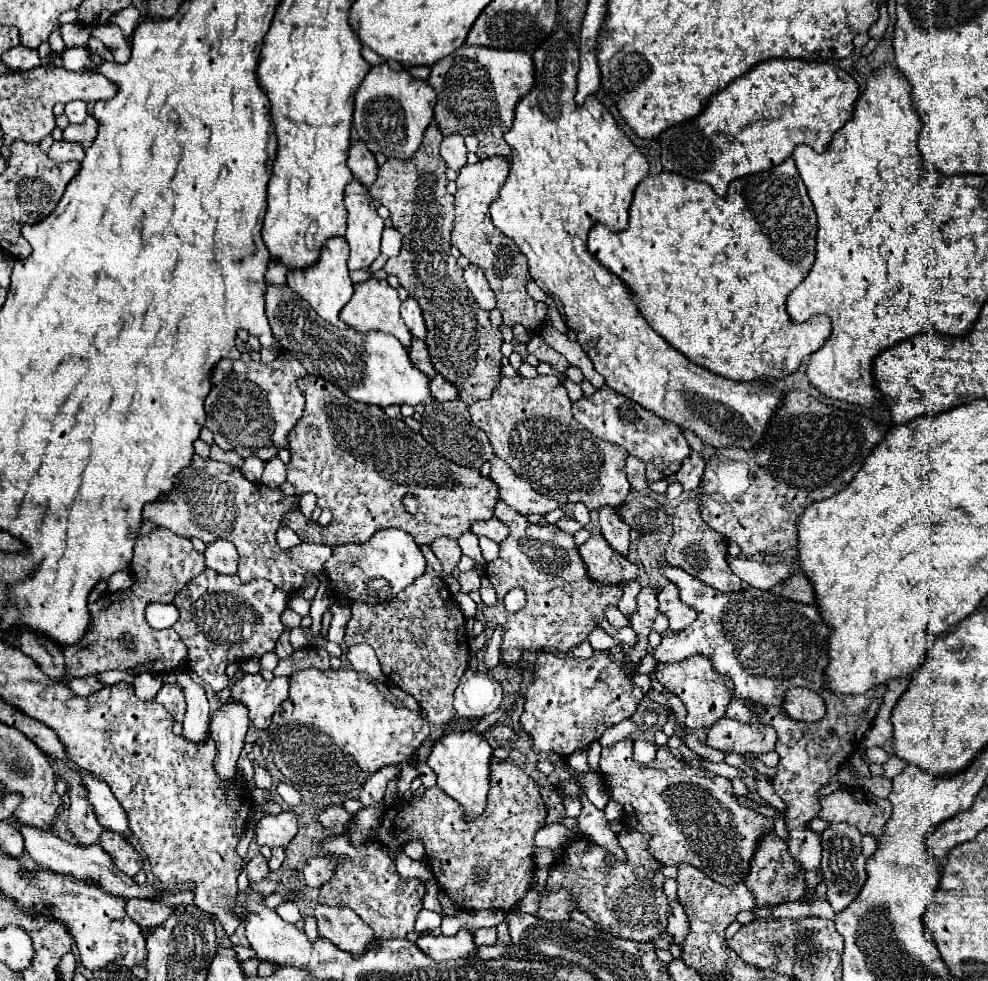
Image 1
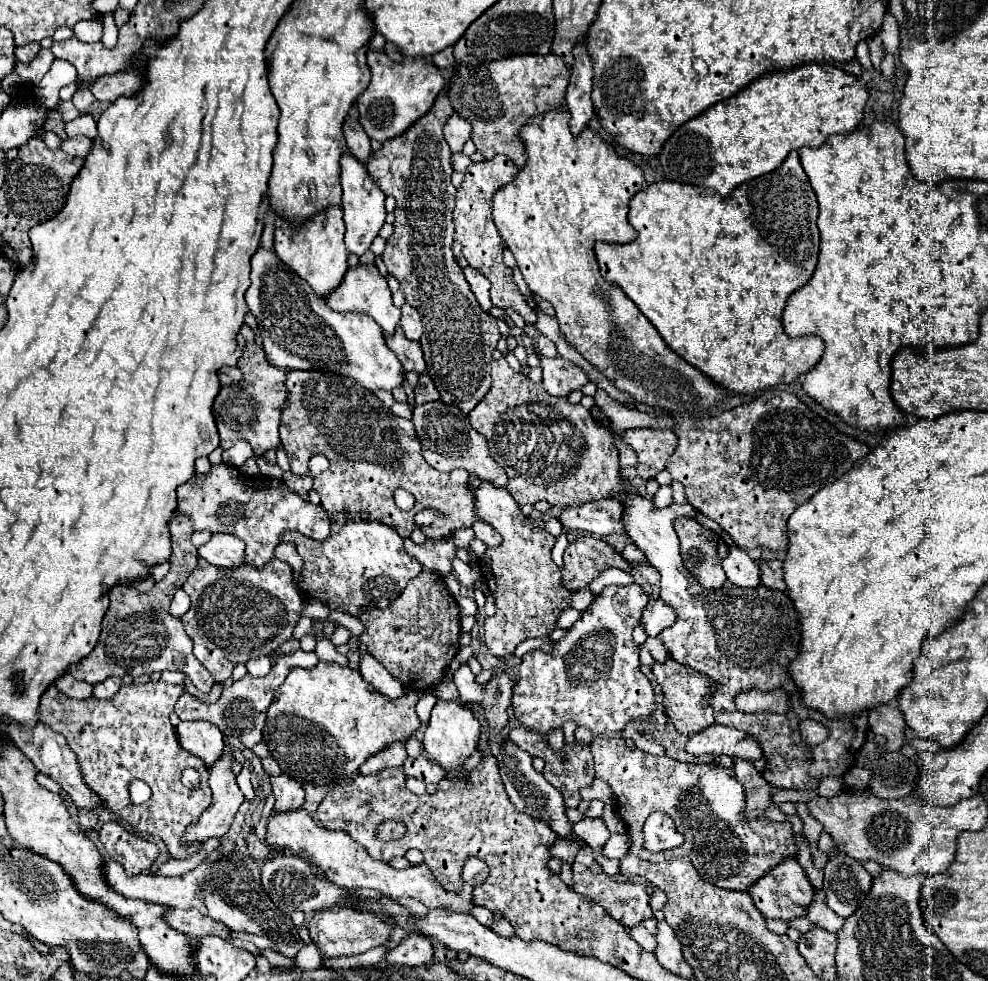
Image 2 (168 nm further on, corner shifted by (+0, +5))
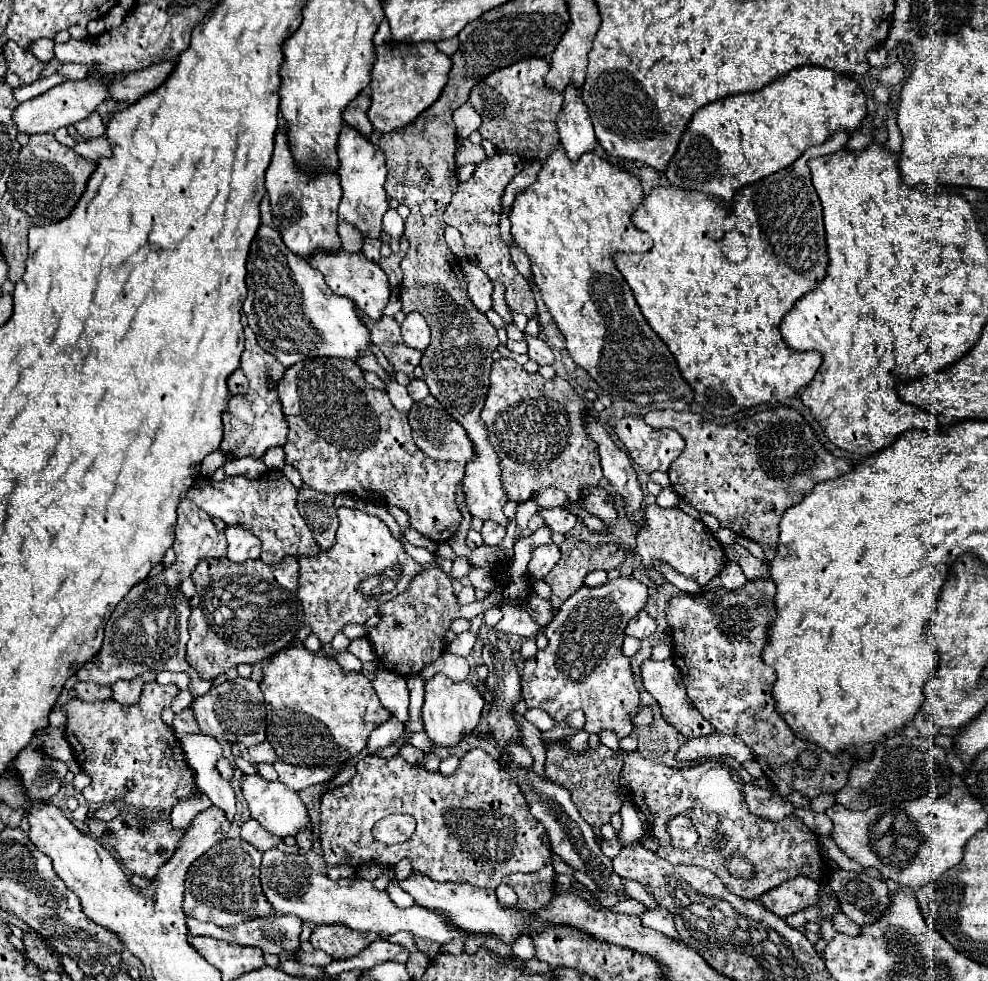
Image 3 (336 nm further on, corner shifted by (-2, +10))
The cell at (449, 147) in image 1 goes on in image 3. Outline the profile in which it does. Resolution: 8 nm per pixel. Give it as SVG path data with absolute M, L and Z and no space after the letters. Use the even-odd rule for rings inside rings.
M465 103L459 109L455 109L453 121L457 125L457 137L459 139L467 139L473 131L477 131L481 127L481 117L471 107L471 103Z

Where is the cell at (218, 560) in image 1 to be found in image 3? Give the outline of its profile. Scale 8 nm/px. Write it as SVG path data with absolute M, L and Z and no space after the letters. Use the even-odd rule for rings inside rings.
M235 525L225 529L225 537L227 537L227 555L225 555L227 559L241 563L241 561L259 557L261 543L251 531Z

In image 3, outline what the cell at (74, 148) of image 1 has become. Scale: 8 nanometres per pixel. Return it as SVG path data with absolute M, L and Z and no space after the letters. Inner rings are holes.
M105 137L81 139L81 141L77 141L77 143L75 143L75 147L73 147L73 149L75 149L79 155L89 157L89 159L93 159L93 161L97 161L97 159L101 159L101 157L111 155L111 147L109 147L109 143L107 143L107 139L105 139Z

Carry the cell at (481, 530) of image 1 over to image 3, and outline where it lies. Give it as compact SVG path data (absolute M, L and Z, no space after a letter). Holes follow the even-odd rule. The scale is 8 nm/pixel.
M485 521L483 529L481 529L481 537L483 537L485 545L499 545L505 537L505 527L497 525L495 521Z

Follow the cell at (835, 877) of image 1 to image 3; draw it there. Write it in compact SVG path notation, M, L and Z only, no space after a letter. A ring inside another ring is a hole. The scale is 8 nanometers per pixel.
M838 869L830 876L829 884L833 890L833 895L839 899L841 911L851 921L855 921L857 925L873 923L879 915L883 915L883 911L889 905L889 889L887 889L887 885L881 879L871 879L865 873L855 873L855 871Z

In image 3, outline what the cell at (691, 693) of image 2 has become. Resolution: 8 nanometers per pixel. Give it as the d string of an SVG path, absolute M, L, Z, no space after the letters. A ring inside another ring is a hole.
M671 659L665 661L643 661L641 665L641 675L643 675L643 685L645 689L657 699L663 717L685 737L701 737L701 735L711 735L715 729L713 725L701 715L701 711L691 705L691 699L687 699L687 691L683 687L683 675L679 673L679 669L675 667L675 663Z

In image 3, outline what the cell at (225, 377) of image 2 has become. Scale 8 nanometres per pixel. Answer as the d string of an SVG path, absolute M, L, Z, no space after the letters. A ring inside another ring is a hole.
M237 369L237 371L233 371L233 375L227 379L227 385L229 385L231 395L235 395L235 393L243 393L243 391L247 391L249 381L247 381L245 373L243 373L241 369Z

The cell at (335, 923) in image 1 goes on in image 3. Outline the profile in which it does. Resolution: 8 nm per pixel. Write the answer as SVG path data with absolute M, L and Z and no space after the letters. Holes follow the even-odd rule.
M317 925L311 933L315 949L329 953L333 959L349 959L361 953L369 943L379 939L377 933L359 933L345 925Z

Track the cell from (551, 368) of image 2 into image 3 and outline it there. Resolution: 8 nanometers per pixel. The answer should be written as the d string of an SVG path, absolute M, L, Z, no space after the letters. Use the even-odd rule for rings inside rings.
M787 405L767 407L753 417L743 417L725 425L707 421L699 413L671 409L653 409L645 413L643 419L655 429L671 427L685 439L683 453L669 467L669 479L675 493L689 501L697 511L705 511L717 517L721 527L727 527L737 535L763 545L777 545L779 521L787 507L799 503L817 483L835 479L837 475L845 475L853 469L853 463L849 459L831 455L817 439L813 427L803 419L803 415L795 407Z

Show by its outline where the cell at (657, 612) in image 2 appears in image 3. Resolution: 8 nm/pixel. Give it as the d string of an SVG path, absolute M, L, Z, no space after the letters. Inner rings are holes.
M643 609L643 611L639 611L639 613L631 619L631 623L627 625L627 635L645 639L645 637L649 637L649 635L655 633L655 627L657 627L657 625L655 625L655 619L649 617L649 613Z

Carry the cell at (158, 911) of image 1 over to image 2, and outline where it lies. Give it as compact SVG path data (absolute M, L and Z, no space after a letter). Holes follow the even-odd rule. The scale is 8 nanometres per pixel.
M171 908L165 914L165 920L167 920L167 924L171 928L175 928L175 930L191 936L191 938L201 938L201 936L209 936L209 934L221 936L225 940L231 938L231 932L223 924L211 920L209 916L203 916L197 910L177 910L177 908Z

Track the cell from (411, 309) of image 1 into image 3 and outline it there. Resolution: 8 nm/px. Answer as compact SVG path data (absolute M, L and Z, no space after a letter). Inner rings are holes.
M417 311L409 313L405 317L405 321L401 323L401 335L409 347L423 351L429 343L429 327L427 327L423 315Z

